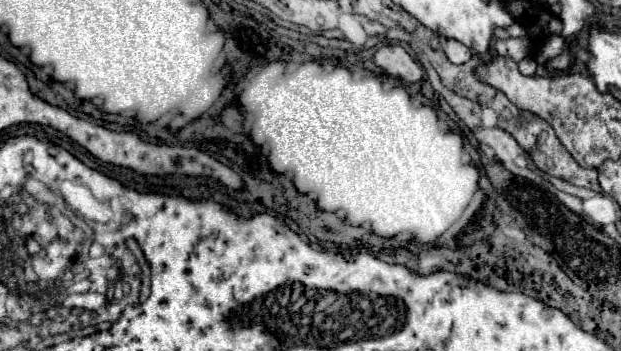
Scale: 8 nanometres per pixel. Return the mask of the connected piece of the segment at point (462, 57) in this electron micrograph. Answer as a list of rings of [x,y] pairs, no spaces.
[[[449,39],[449,41],[445,43],[445,55],[447,55],[447,59],[449,59],[451,63],[455,63],[455,65],[463,65],[463,63],[467,63],[467,61],[473,57],[473,53],[471,53],[463,43],[459,43],[459,41],[455,41],[455,39]]]

